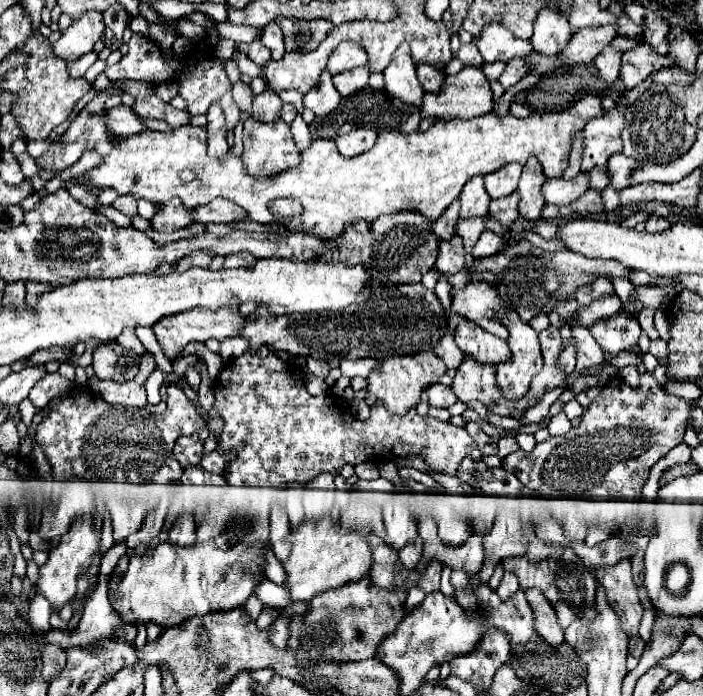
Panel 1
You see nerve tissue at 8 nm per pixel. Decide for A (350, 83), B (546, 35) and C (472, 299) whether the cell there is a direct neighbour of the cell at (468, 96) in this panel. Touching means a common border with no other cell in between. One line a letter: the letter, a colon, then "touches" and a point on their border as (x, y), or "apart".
A: apart
B: apart
C: apart

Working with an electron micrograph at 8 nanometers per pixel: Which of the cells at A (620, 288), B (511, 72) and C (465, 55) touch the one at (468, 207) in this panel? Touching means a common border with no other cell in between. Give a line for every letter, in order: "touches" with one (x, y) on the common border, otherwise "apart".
A: apart
B: apart
C: apart

